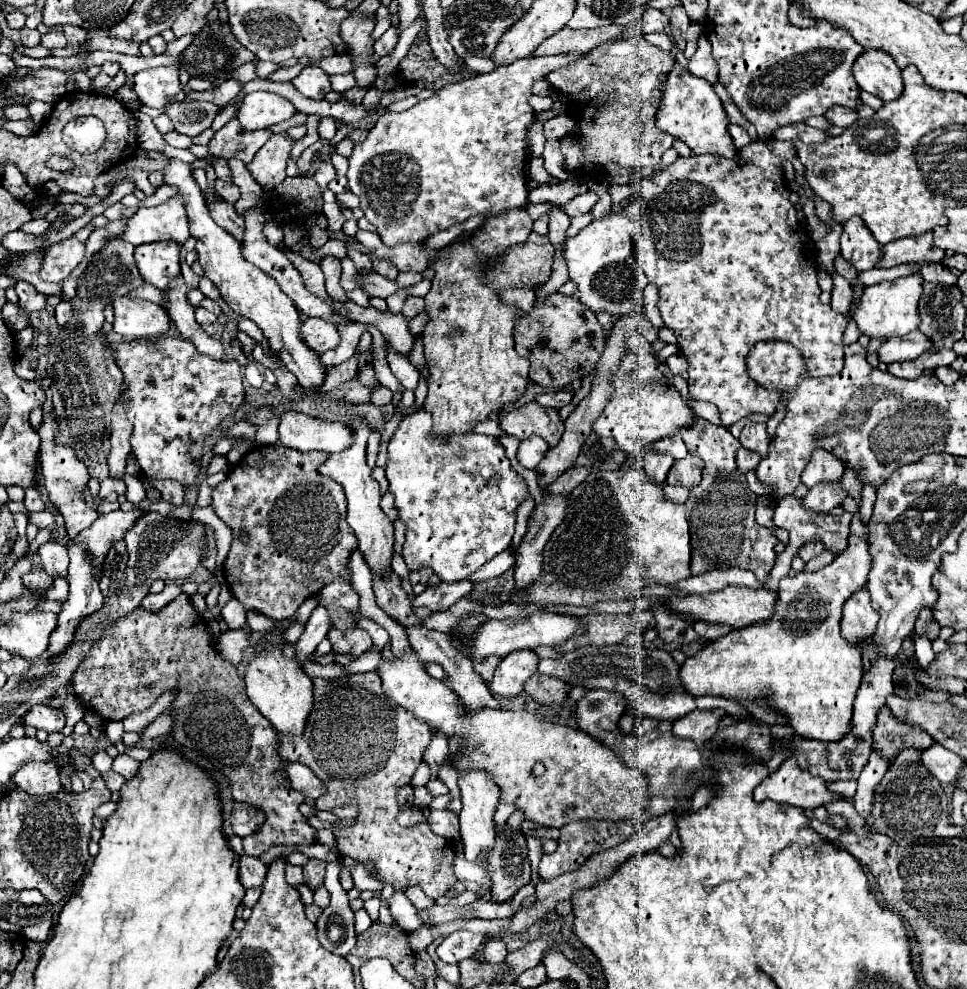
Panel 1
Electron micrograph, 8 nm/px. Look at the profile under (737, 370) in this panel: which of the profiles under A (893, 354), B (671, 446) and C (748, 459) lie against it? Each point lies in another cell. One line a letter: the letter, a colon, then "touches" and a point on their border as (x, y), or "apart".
A: apart
B: apart
C: apart

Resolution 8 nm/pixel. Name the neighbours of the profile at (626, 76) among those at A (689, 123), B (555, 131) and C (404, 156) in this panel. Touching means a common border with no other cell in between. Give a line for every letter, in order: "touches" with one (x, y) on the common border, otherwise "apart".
A: touches (659, 105)
B: touches (573, 127)
C: touches (564, 64)

